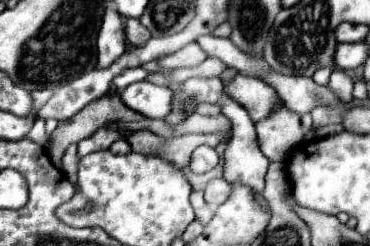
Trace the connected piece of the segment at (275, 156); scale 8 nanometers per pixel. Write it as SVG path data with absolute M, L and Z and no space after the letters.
M280 107L268 119L256 125L258 147L270 161L284 161L288 153L302 143L304 129L300 125L300 117Z

